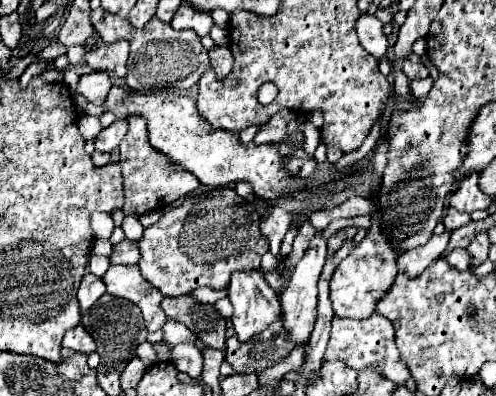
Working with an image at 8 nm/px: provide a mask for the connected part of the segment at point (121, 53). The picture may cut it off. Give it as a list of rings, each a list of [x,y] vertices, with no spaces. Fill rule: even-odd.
[[[94,31],[92,37],[84,43],[84,63],[94,71],[112,73],[114,77],[126,77],[126,59],[128,59],[128,41],[106,43]]]

